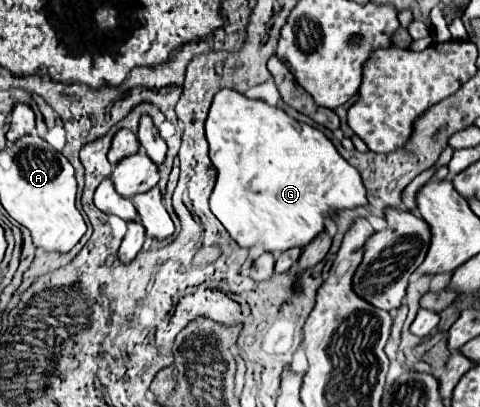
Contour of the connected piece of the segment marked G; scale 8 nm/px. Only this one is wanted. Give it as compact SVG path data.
M220 89L214 95L206 119L206 139L210 145L210 159L216 167L210 211L240 247L248 249L260 245L270 253L304 247L324 231L322 215L366 205L366 189L360 181L360 173L336 151L332 141L320 129L300 123L286 111L270 107L264 101L248 99L234 89Z

